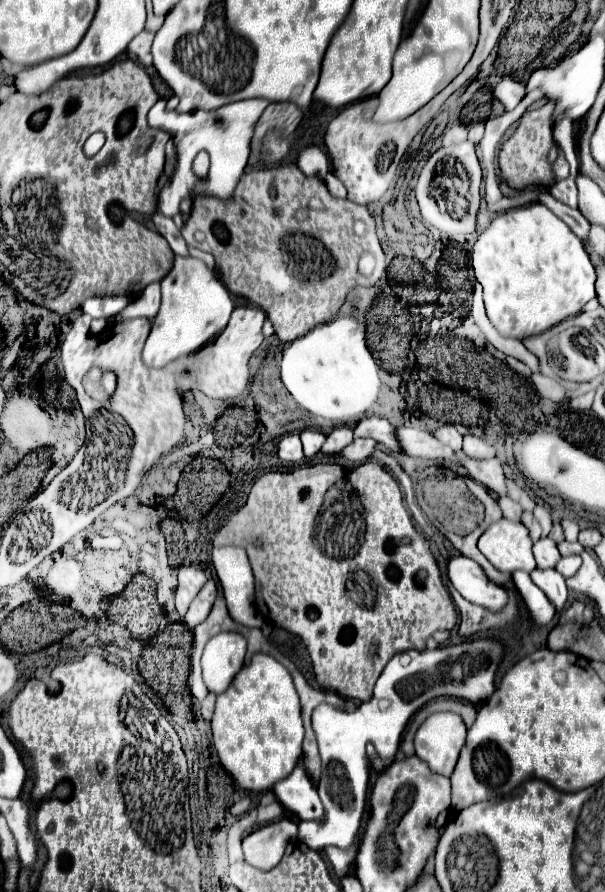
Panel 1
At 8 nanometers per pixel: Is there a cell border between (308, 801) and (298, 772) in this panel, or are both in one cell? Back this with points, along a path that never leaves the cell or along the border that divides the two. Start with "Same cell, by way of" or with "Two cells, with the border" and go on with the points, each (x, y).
Same cell, by way of (298, 785)

